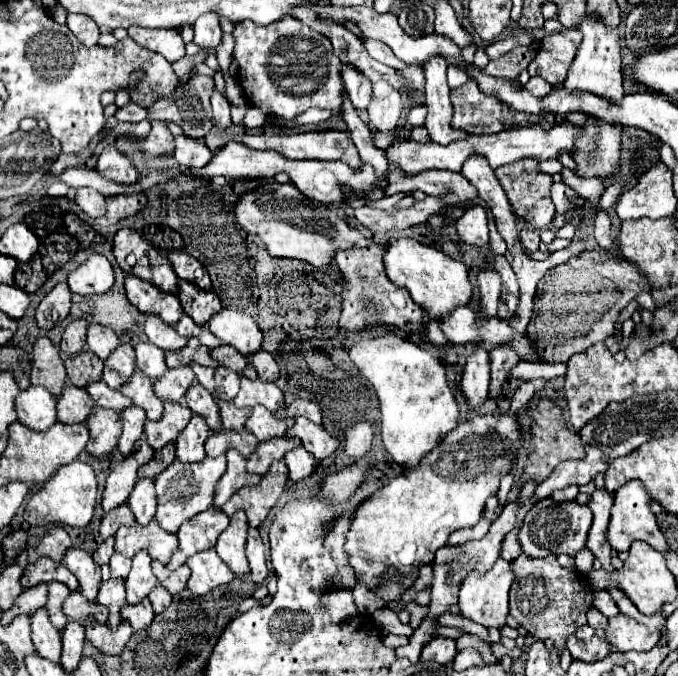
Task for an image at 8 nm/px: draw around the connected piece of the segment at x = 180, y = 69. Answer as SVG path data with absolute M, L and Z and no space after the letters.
M206 50L198 52L198 54L194 54L194 56L184 56L184 58L180 58L178 62L172 64L172 66L174 66L174 72L176 72L180 78L184 78L196 64L202 64L202 62L206 60L206 56L208 56Z

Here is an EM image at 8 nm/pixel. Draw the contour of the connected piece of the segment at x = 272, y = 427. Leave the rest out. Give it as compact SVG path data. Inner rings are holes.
M256 406L252 408L252 416L246 422L246 430L252 432L258 442L266 442L268 438L286 436L288 424L284 420L278 420L274 414L268 414L268 410L264 410L262 406Z

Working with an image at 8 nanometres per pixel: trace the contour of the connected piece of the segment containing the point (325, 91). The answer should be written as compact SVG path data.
M284 18L272 26L256 26L254 22L242 22L234 30L236 48L234 58L238 62L240 84L244 86L244 98L250 106L260 108L274 118L294 120L308 108L324 108L340 112L342 108L342 76L340 60L332 52L332 44L326 36L308 28L296 18Z

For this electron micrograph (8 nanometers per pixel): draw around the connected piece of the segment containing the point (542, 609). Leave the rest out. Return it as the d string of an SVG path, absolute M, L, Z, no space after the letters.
M520 554L512 560L510 568L514 572L510 588L510 614L530 636L538 640L554 640L554 646L562 652L566 648L566 638L574 634L578 626L586 624L586 612L592 606L594 594L592 584L584 574L562 568L554 554L542 560Z

